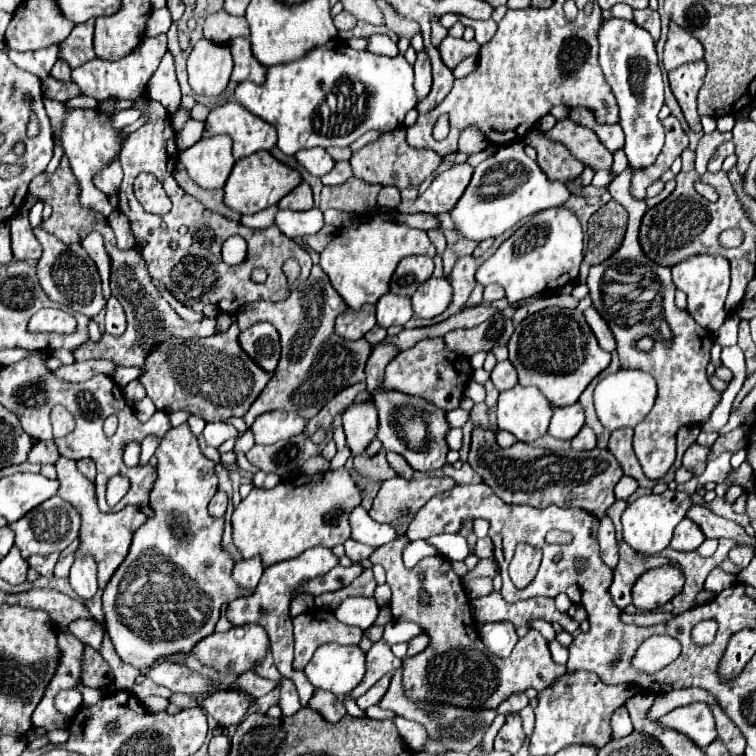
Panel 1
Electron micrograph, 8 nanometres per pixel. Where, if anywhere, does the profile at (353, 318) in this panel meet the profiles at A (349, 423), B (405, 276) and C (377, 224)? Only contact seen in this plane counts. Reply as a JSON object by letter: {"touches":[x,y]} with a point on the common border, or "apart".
{"A":"apart","B":"apart","C":{"touches":[361,306]}}

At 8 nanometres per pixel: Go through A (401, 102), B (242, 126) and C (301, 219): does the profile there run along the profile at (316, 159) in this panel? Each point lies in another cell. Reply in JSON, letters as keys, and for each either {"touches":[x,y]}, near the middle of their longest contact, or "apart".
{"A":{"touches":[310,148]},"B":"apart","C":"apart"}

